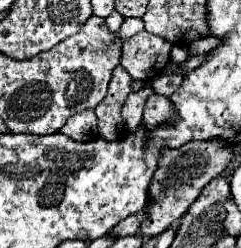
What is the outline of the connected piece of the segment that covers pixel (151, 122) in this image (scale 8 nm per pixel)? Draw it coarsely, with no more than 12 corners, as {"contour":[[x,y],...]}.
{"contour":[[151,95],[143,111],[145,131],[179,119],[165,95]]}

